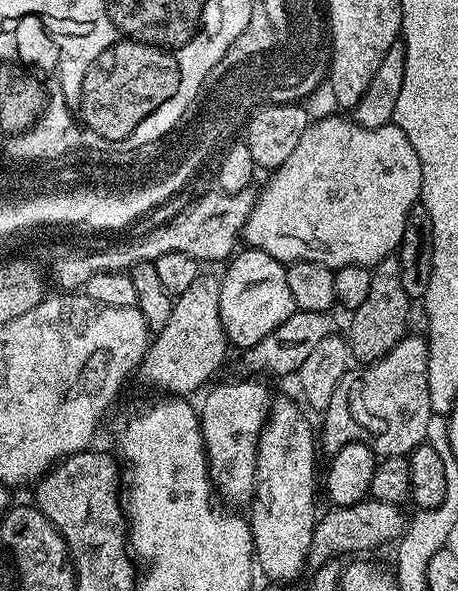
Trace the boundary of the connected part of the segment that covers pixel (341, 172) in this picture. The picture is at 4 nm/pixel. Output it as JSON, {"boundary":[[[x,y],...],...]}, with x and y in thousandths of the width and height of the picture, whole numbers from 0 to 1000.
{"boundary":[[[705,198],[699,205],[681,203],[672,210],[670,220],[657,228],[657,239],[648,242],[648,250],[640,254],[640,262],[614,276],[614,283],[590,294],[583,315],[557,335],[557,349],[535,377],[526,396],[528,406],[546,420],[574,421],[596,438],[620,445],[640,442],[672,442],[675,445],[701,445],[710,452],[734,457],[755,448],[799,448],[814,452],[828,442],[856,433],[880,409],[880,399],[889,389],[889,367],[897,360],[904,347],[917,345],[919,330],[919,269],[910,269],[910,255],[902,255],[902,242],[884,235],[884,222],[867,215],[860,208],[834,212],[832,215],[788,215],[771,201],[758,205],[749,198]]]}

